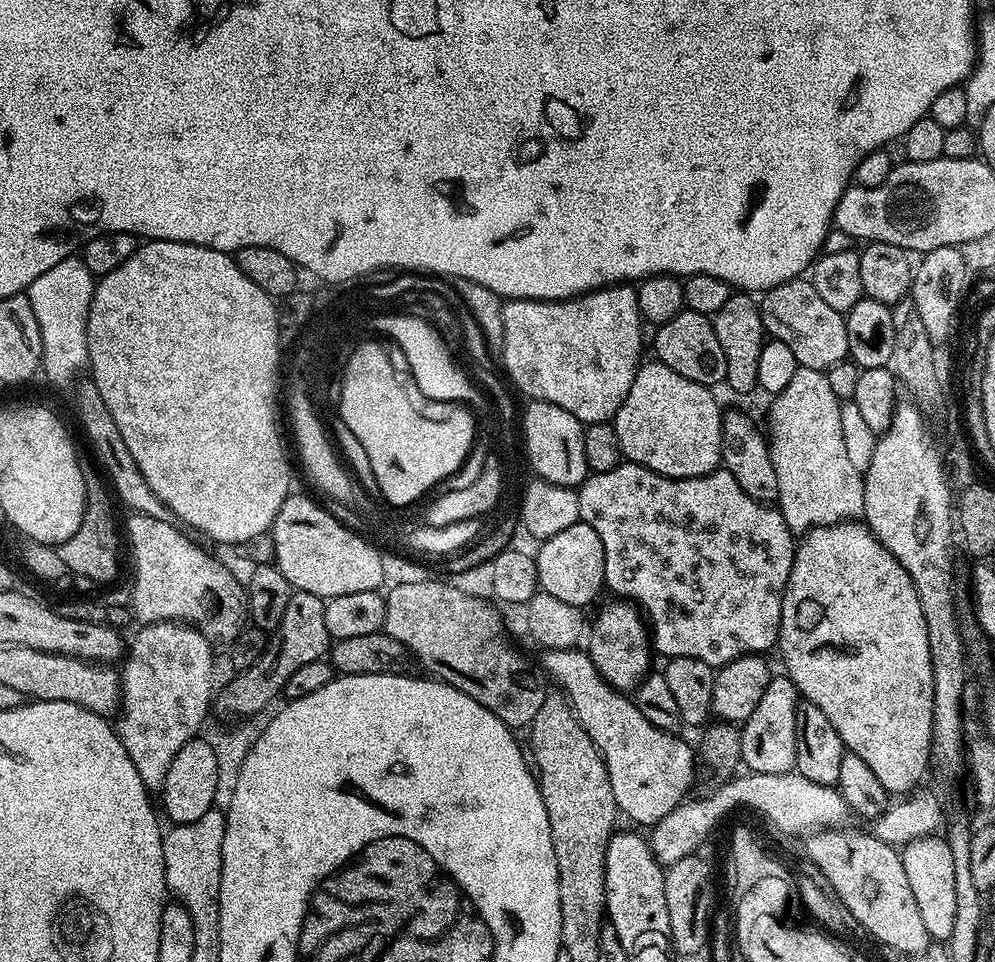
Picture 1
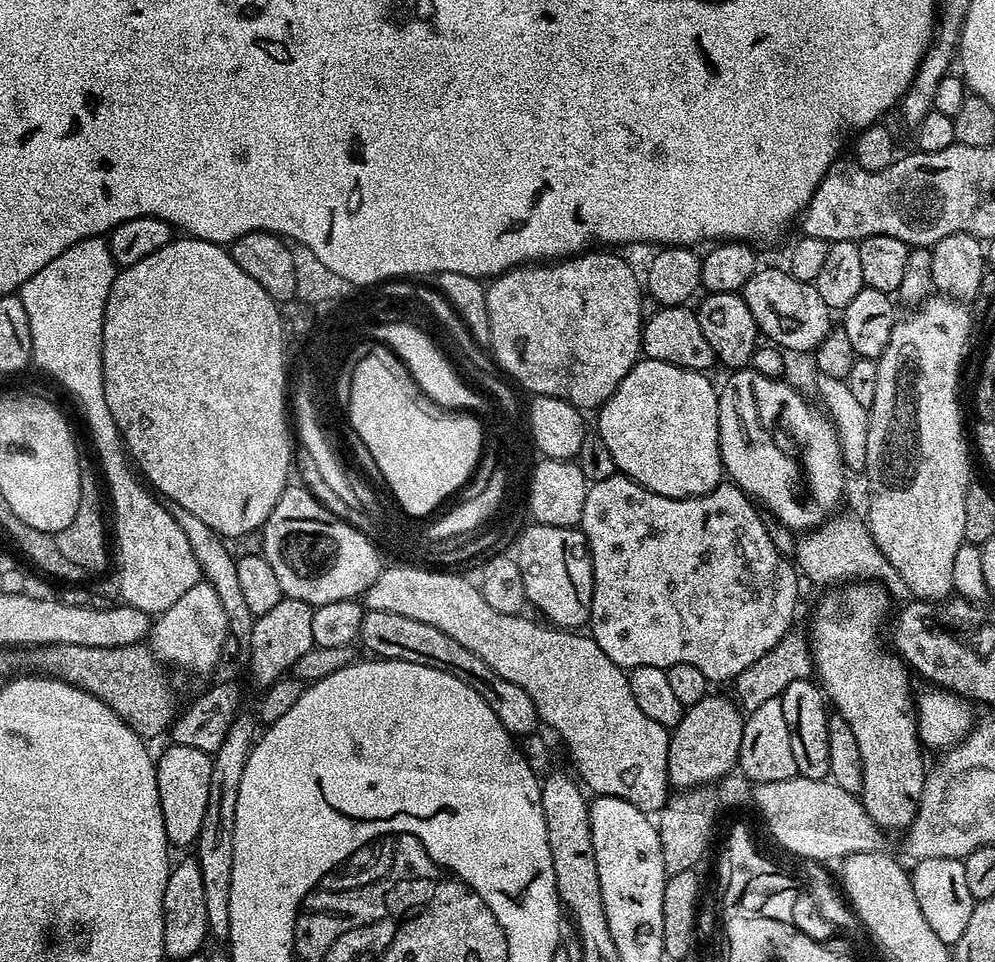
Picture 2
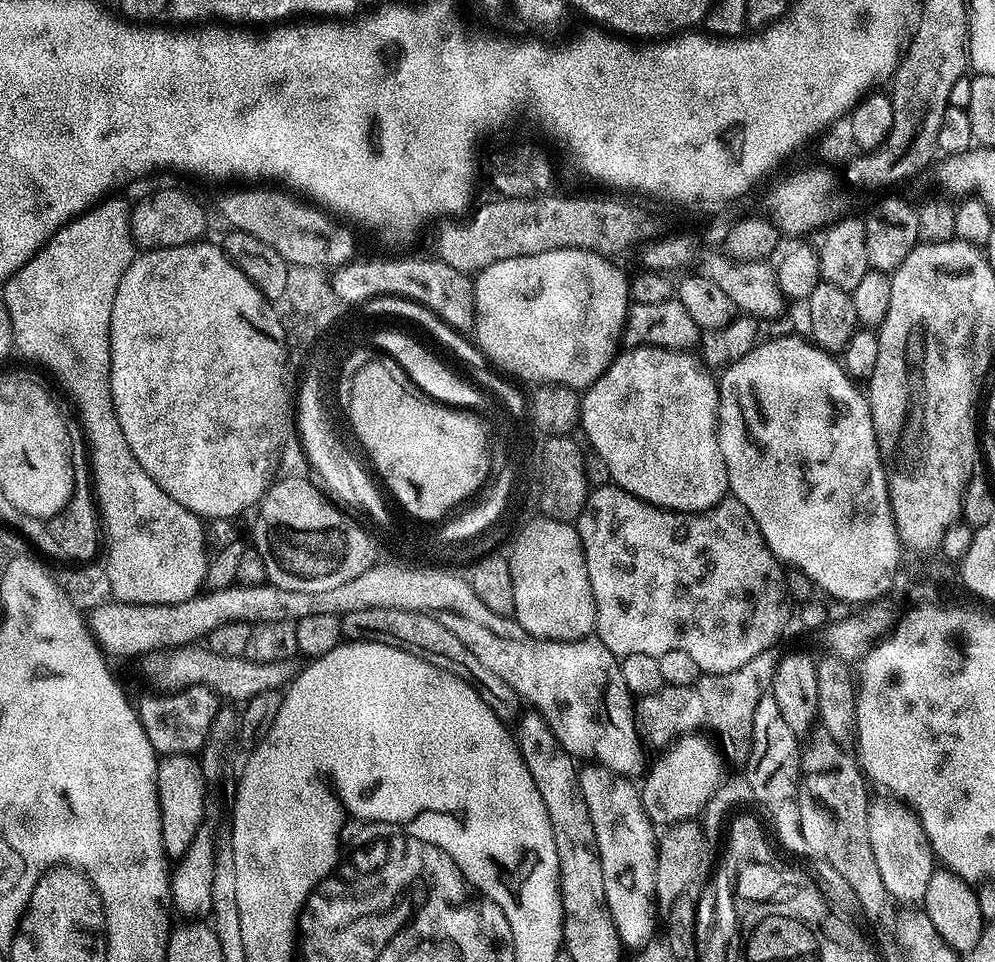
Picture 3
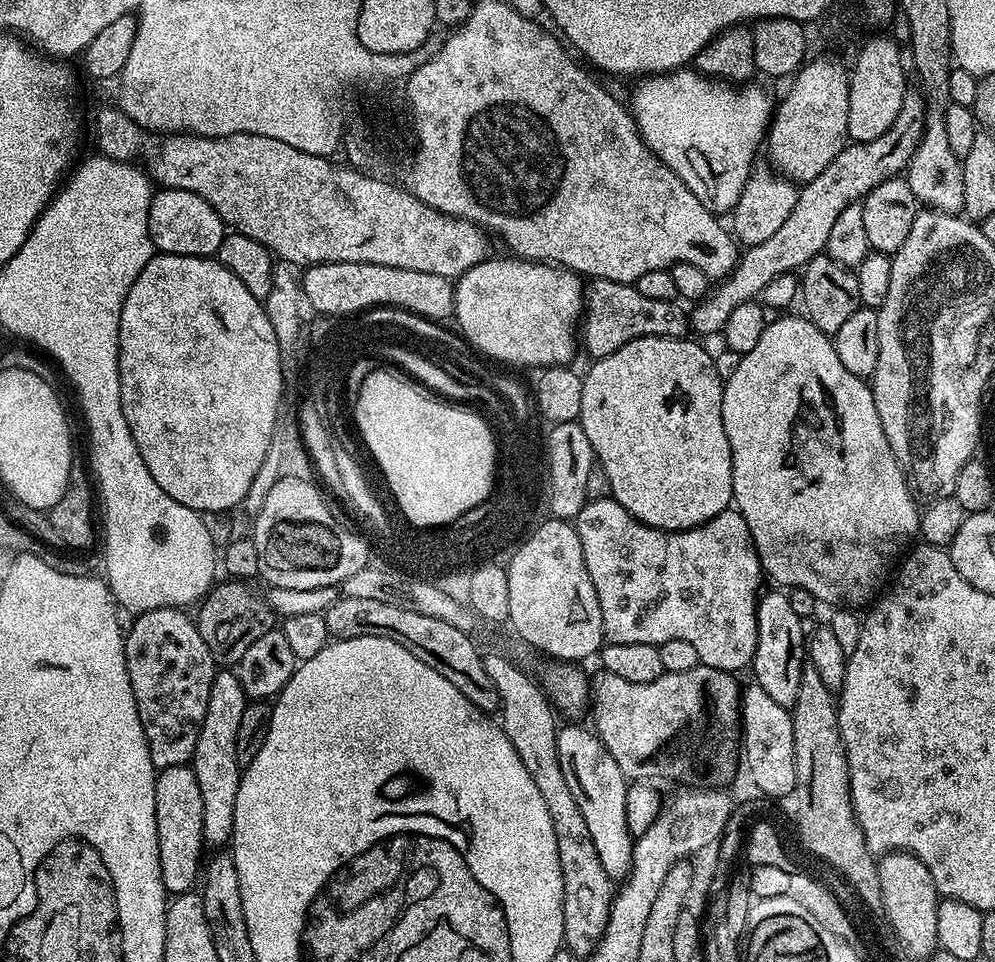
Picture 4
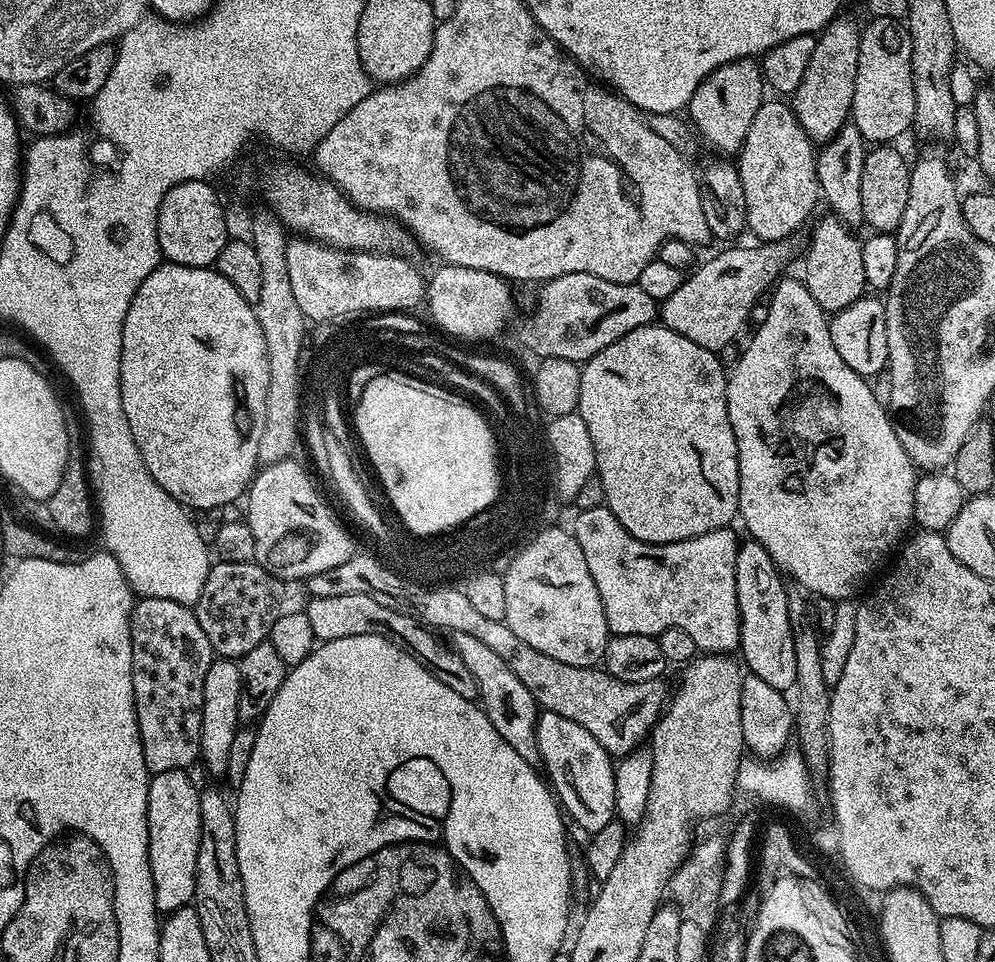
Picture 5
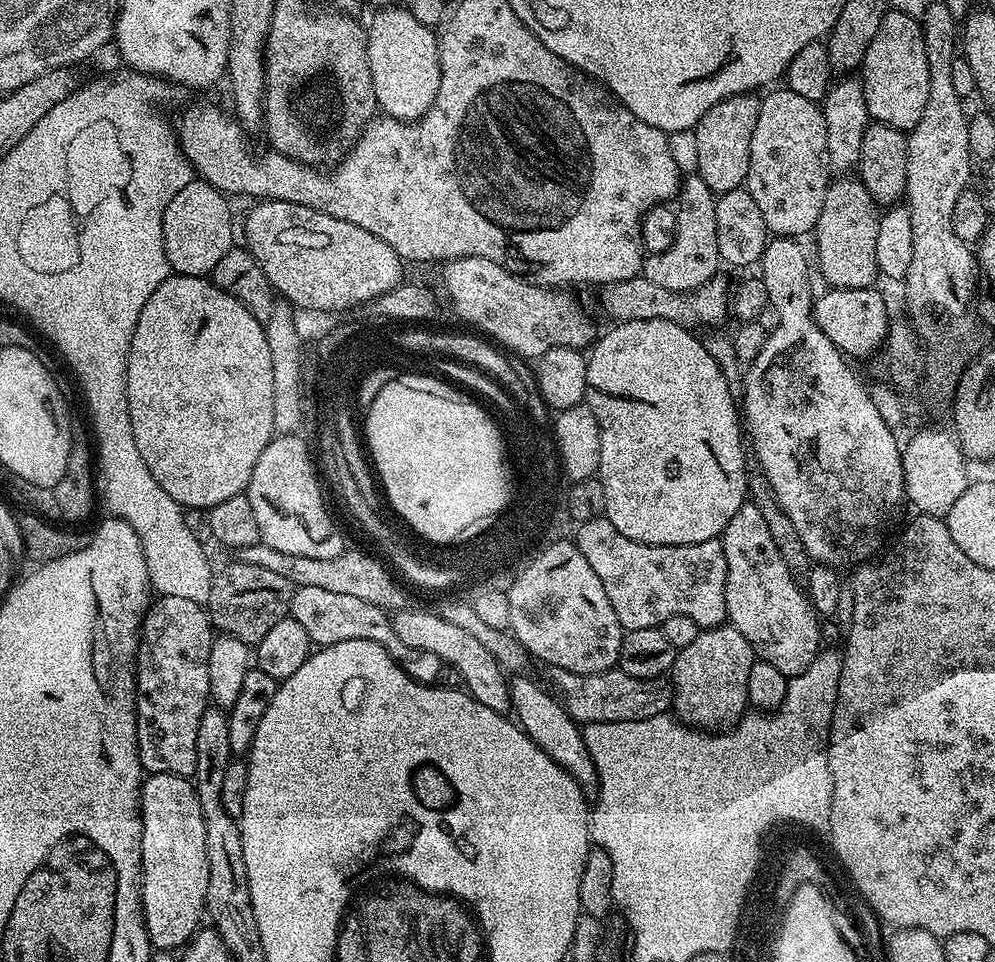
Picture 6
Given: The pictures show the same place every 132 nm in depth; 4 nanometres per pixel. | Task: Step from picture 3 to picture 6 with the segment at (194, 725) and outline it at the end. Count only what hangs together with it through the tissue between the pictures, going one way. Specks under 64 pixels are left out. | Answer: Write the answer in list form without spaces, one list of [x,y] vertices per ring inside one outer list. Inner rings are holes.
[[[160,596],[149,603],[144,613],[144,623],[140,626],[140,646],[136,649],[136,737],[140,747],[140,767],[148,774],[168,774],[168,770],[182,770],[184,756],[186,756],[186,722],[199,722],[202,714],[209,706],[202,706],[200,690],[208,690],[208,655],[212,649],[214,629],[205,605],[190,602],[190,598],[174,598],[173,596]]]

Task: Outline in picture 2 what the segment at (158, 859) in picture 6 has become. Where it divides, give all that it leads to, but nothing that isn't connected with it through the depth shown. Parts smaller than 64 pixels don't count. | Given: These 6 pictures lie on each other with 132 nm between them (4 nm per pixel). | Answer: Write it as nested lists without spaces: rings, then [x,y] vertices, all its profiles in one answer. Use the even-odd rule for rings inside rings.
[[[169,743],[168,749],[156,760],[156,781],[158,782],[158,798],[162,806],[162,818],[166,826],[166,838],[173,849],[191,849],[199,838],[199,830],[205,817],[206,802],[209,801],[209,787],[213,757],[202,750],[194,750],[194,746],[182,746]]]

